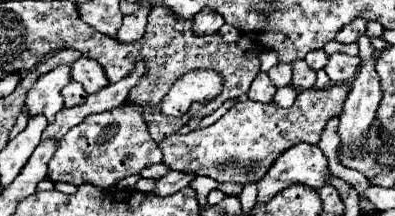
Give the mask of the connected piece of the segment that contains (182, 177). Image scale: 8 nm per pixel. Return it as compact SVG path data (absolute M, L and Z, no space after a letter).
M170 171L168 175L164 175L162 179L158 179L158 185L152 193L160 195L160 197L166 197L166 195L174 195L178 193L180 189L184 189L186 185L190 185L194 179L194 175L190 173L184 173L184 171Z

